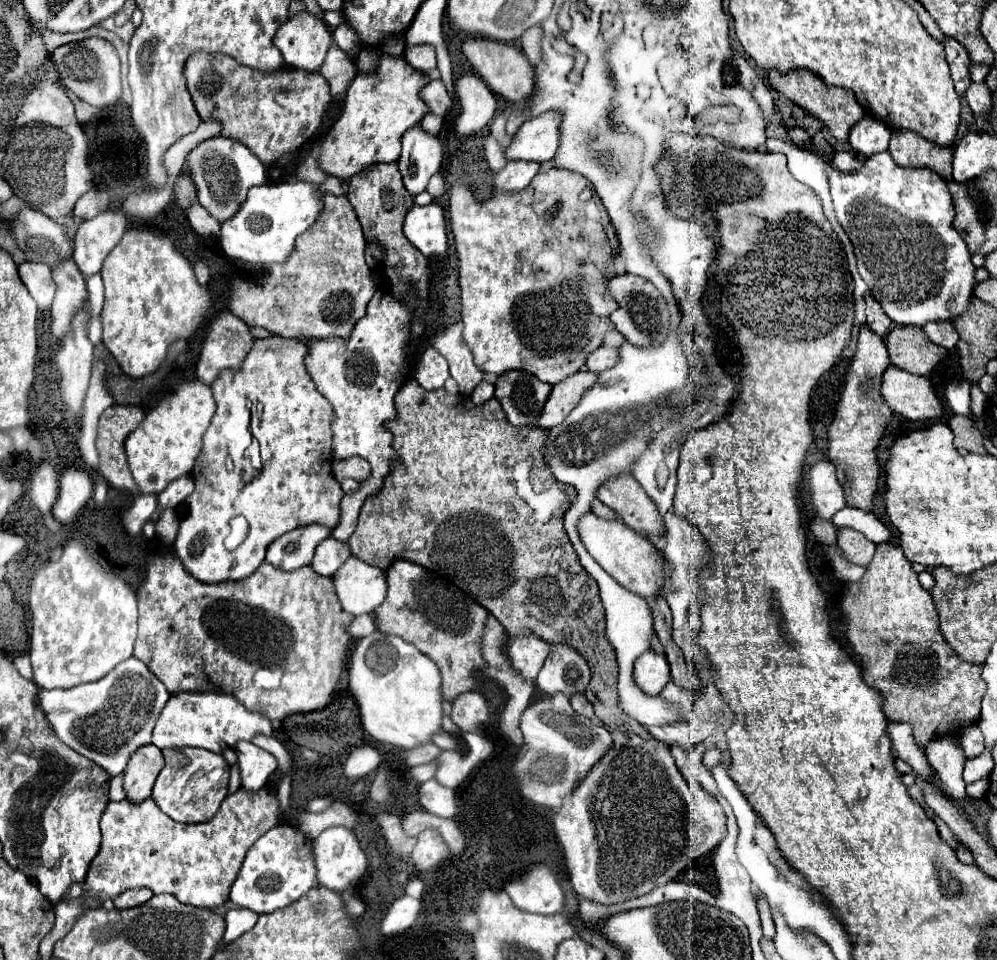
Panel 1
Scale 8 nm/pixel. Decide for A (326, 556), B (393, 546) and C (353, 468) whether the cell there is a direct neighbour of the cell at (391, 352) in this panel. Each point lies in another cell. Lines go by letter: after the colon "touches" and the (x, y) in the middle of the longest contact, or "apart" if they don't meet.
A: touches (337, 539)
B: touches (394, 451)
C: touches (360, 457)

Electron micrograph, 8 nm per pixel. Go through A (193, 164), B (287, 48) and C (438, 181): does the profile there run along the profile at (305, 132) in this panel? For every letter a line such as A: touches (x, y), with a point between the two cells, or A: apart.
A: touches (246, 147)
B: touches (301, 69)
C: apart

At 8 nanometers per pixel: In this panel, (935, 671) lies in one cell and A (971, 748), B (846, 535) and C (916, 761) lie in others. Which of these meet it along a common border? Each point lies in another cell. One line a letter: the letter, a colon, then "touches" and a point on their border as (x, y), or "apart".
A: touches (967, 727)
B: touches (872, 556)
C: touches (912, 731)

